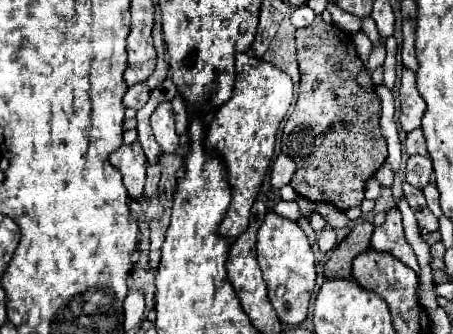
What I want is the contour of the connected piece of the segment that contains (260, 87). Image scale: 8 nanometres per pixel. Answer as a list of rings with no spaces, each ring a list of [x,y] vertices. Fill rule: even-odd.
[[[236,54],[236,84],[232,98],[224,102],[214,120],[208,126],[206,146],[220,154],[228,170],[228,184],[232,188],[232,204],[218,228],[218,232],[230,240],[240,236],[248,228],[250,208],[258,196],[264,174],[274,154],[276,132],[292,102],[292,80],[278,66],[264,62],[262,58]]]

